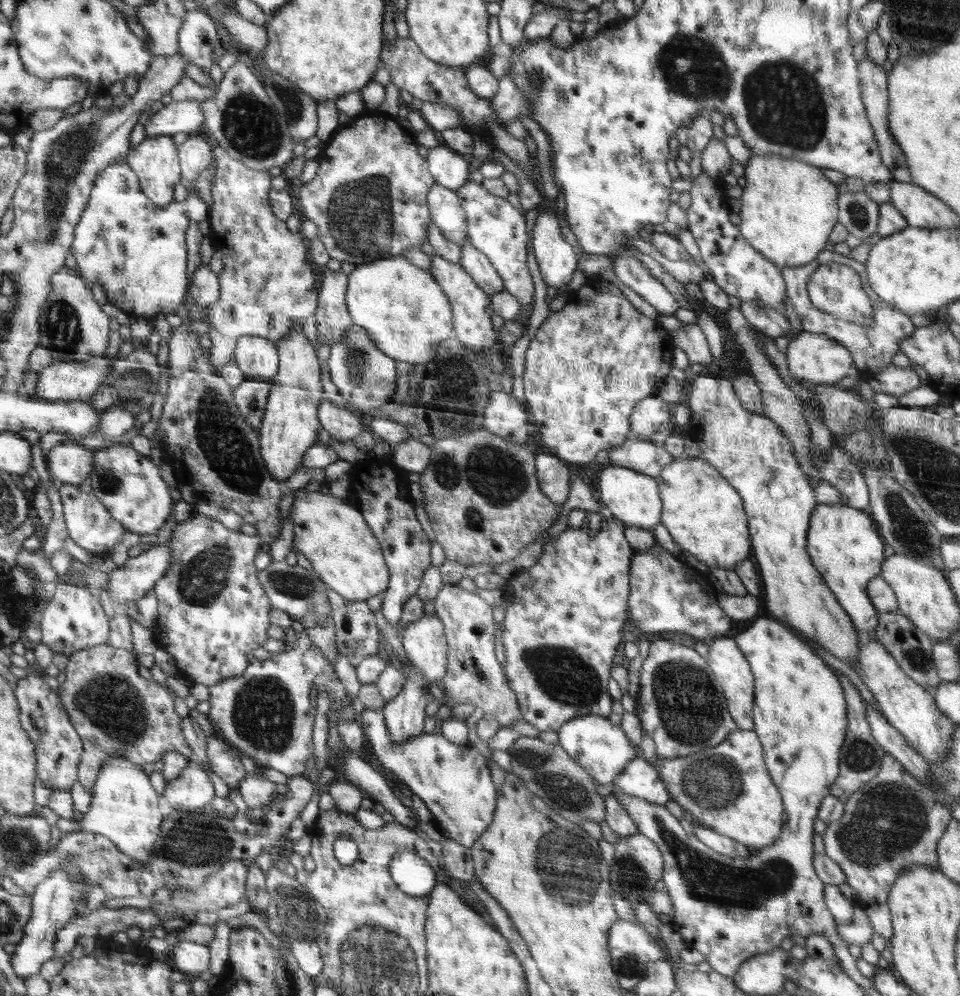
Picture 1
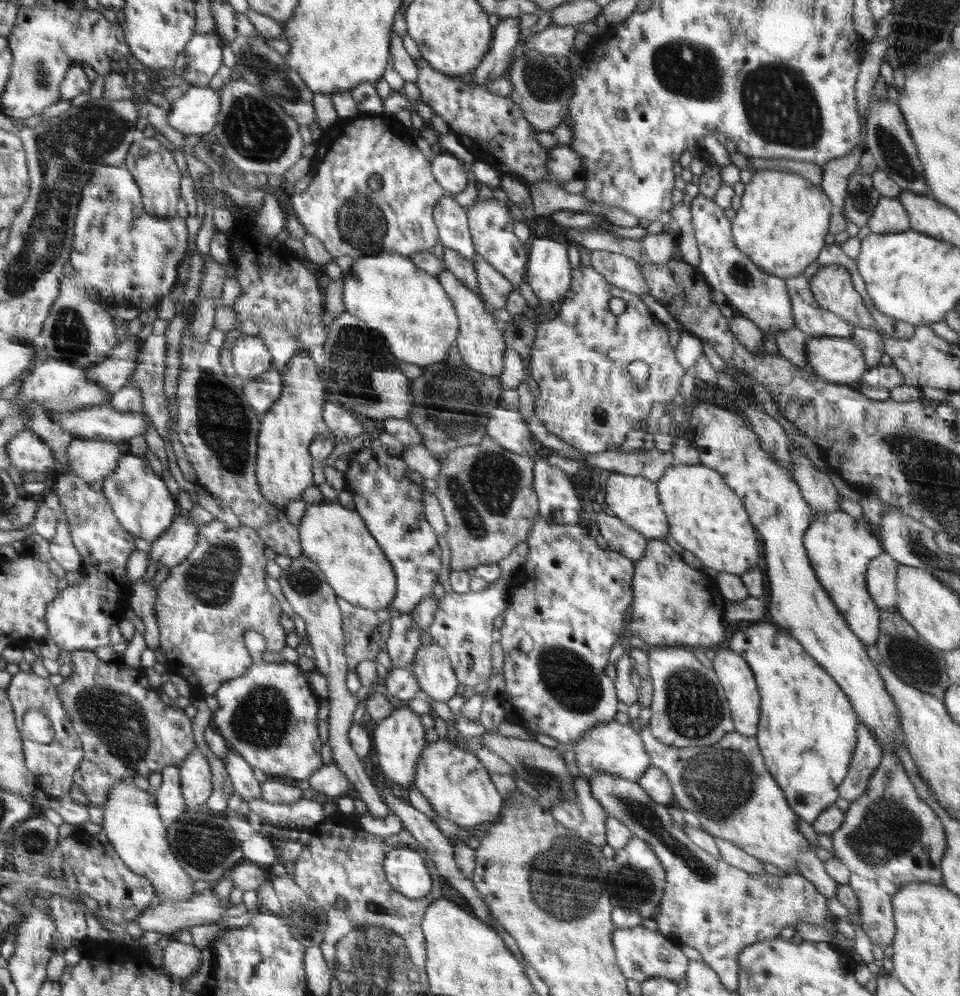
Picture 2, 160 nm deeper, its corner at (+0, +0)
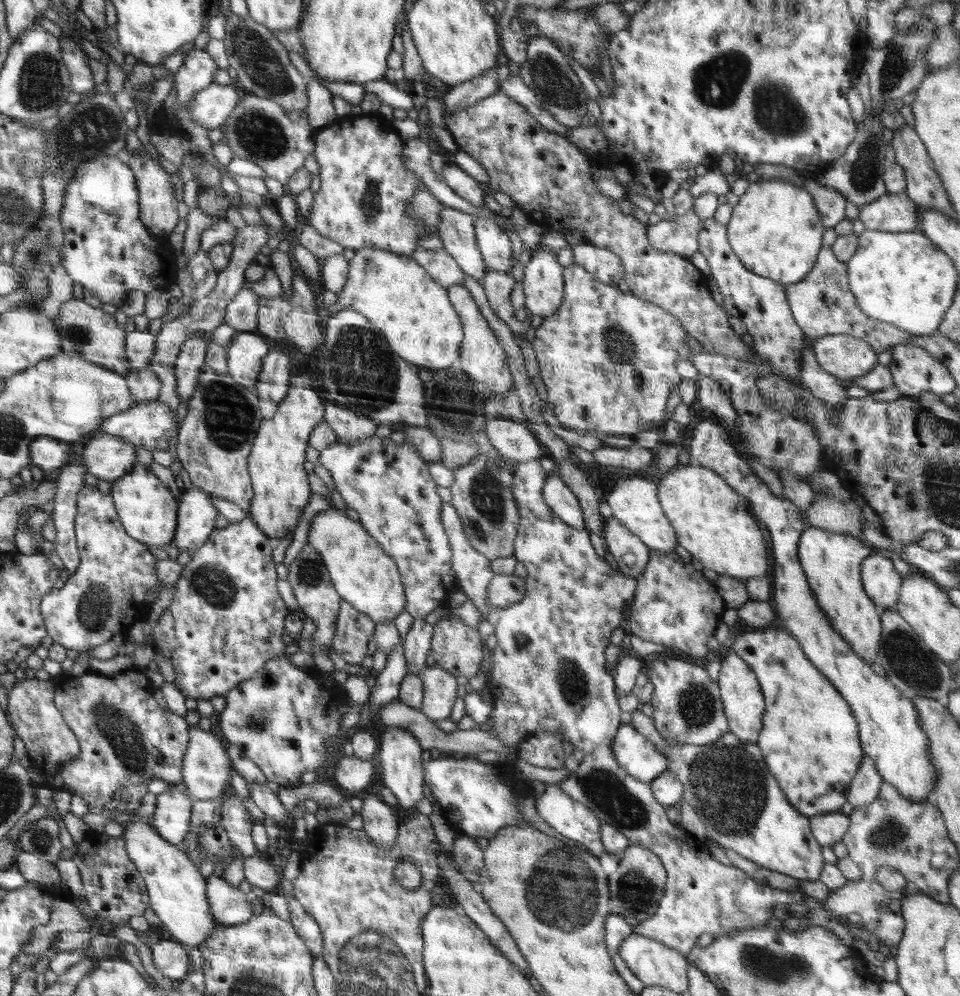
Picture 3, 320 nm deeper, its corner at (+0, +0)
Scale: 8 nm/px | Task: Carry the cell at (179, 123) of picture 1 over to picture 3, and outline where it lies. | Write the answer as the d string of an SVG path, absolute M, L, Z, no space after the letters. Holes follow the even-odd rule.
M213 83L204 89L186 106L191 119L211 130L221 127L240 101L241 88L238 85L222 86Z

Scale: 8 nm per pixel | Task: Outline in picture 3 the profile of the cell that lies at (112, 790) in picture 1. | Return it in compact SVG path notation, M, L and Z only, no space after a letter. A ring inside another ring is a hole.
M130 821L123 825L126 826L126 831L120 836L125 842L123 846L130 860L145 880L149 908L154 910L156 916L162 921L161 930L169 933L174 941L186 944L190 948L200 948L200 945L206 943L206 939L214 931L214 928L222 925L219 925L214 920L214 916L210 914L209 898L206 895L206 879L200 873L198 864L186 854L184 849L164 840L157 829L149 822L134 821L132 823Z

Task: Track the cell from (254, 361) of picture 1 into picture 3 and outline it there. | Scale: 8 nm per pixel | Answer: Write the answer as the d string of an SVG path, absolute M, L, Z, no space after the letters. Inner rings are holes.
M237 332L227 346L227 373L238 384L254 389L268 354L268 344L260 334Z

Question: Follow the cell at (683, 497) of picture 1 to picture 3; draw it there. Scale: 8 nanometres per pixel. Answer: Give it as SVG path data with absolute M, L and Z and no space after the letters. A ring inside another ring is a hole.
M697 464L676 467L665 474L657 482L657 496L662 511L668 517L677 536L677 544L683 546L692 557L692 560L702 563L706 569L745 581L753 577L767 576L768 554L766 553L766 538L763 528L756 523L749 504L738 492L716 472Z

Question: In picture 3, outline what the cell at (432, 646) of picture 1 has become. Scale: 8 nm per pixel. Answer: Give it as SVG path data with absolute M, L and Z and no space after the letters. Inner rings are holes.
M437 664L425 666L418 675L424 687L421 712L433 722L452 717L452 708L458 697L456 676Z

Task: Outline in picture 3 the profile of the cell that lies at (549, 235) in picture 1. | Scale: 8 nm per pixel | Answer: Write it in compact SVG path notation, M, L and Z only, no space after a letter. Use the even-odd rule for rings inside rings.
M543 247L537 253L531 255L530 261L524 267L523 293L525 303L523 308L536 316L544 319L550 318L562 304L564 292L563 266L557 261L557 254Z

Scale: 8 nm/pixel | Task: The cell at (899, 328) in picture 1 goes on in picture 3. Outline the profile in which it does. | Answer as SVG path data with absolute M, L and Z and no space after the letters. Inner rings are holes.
M830 246L819 250L812 270L800 281L785 287L792 316L806 337L812 340L826 335L852 335L865 340L874 352L880 354L898 343L906 344L914 335L892 324L866 316L857 307L855 296L850 292L846 263L837 259Z

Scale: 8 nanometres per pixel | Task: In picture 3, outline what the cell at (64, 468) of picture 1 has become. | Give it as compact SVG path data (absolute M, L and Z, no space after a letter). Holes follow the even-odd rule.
M98 433L80 453L86 472L96 479L114 482L130 473L136 464L135 446L120 437Z

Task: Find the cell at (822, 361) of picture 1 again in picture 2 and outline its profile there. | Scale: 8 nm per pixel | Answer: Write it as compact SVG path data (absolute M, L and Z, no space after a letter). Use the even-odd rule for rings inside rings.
M810 337L806 354L812 371L831 383L856 386L867 371L862 349L840 337Z

